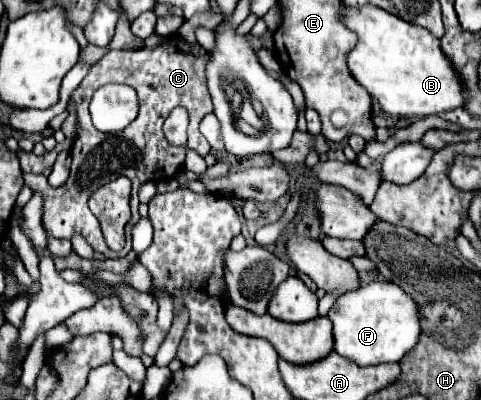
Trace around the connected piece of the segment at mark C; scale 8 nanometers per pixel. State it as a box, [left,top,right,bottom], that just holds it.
[23,36,213,258]

